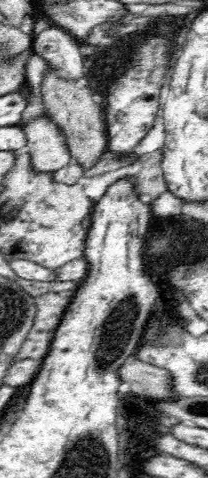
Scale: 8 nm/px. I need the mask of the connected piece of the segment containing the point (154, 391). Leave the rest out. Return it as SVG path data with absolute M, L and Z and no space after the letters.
M131 360L118 372L121 382L129 384L132 395L142 396L146 400L170 400L179 397L171 389L171 373L149 362Z

